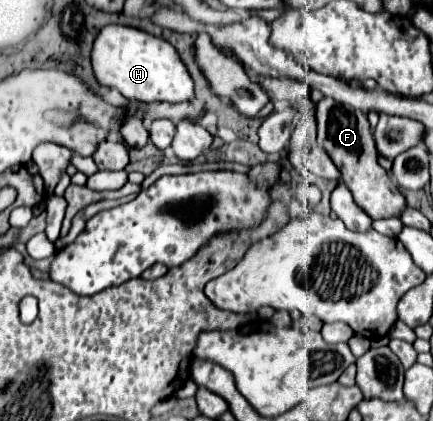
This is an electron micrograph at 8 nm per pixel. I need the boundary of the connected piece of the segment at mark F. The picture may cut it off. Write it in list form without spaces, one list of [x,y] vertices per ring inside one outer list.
[[[324,97],[316,103],[314,119],[318,125],[318,135],[324,151],[330,155],[332,163],[342,173],[342,181],[352,191],[354,201],[372,217],[372,219],[384,219],[384,217],[398,217],[400,211],[406,207],[406,201],[398,187],[392,183],[388,173],[378,165],[376,161],[376,147],[374,137],[368,127],[366,115],[360,115],[360,111],[352,111],[352,107],[344,107],[342,103],[336,103],[334,99]]]

